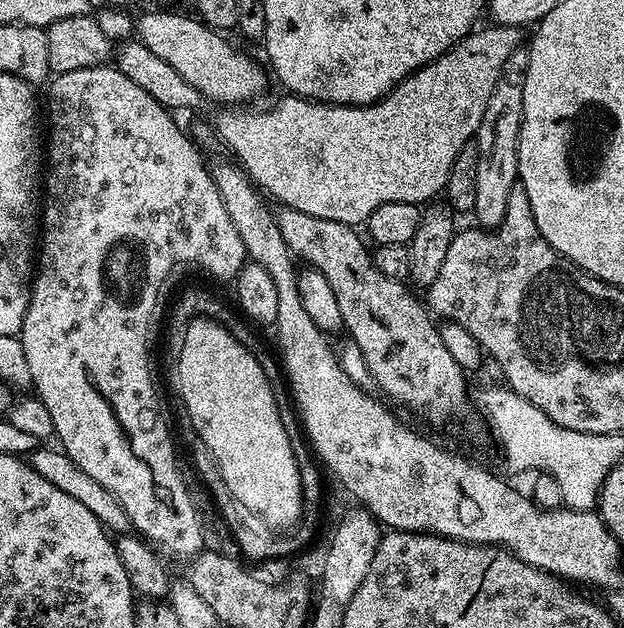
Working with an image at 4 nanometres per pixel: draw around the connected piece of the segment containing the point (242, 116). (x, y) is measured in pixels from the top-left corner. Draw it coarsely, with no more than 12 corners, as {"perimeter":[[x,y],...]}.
{"perimeter":[[520,29],[468,32],[371,104],[214,109],[282,207],[426,205]]}

